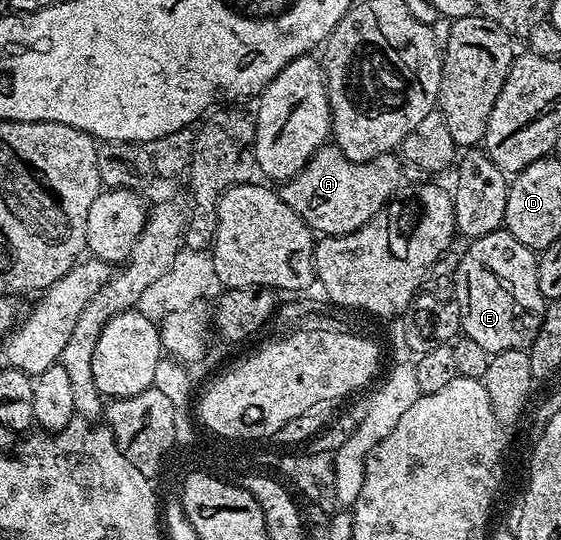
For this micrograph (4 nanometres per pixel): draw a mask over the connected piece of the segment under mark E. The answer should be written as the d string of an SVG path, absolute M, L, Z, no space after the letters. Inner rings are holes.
M498 230L491 234L483 234L468 245L470 248L461 256L457 264L457 293L455 299L461 315L461 332L474 339L492 354L516 348L528 349L535 334L539 334L539 326L543 322L545 310L531 308L515 308L515 296L511 300L489 296L489 272L493 274L539 274L537 269L538 253L534 249L523 246L519 238L511 233ZM509 266L521 266L519 272L511 272Z

